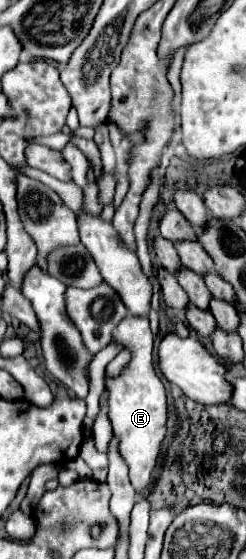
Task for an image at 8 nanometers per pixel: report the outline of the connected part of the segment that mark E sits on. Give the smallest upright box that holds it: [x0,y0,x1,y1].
[106,316,166,494]

